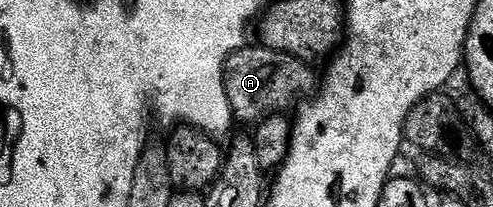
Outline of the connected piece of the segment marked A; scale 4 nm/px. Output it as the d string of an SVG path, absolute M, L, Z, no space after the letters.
M247 45L231 53L225 63L225 92L234 120L241 122L242 119L248 125L253 125L274 113L288 112L289 106L292 108L298 100L310 94L308 91L313 79L309 71L310 68L301 60L260 45Z

